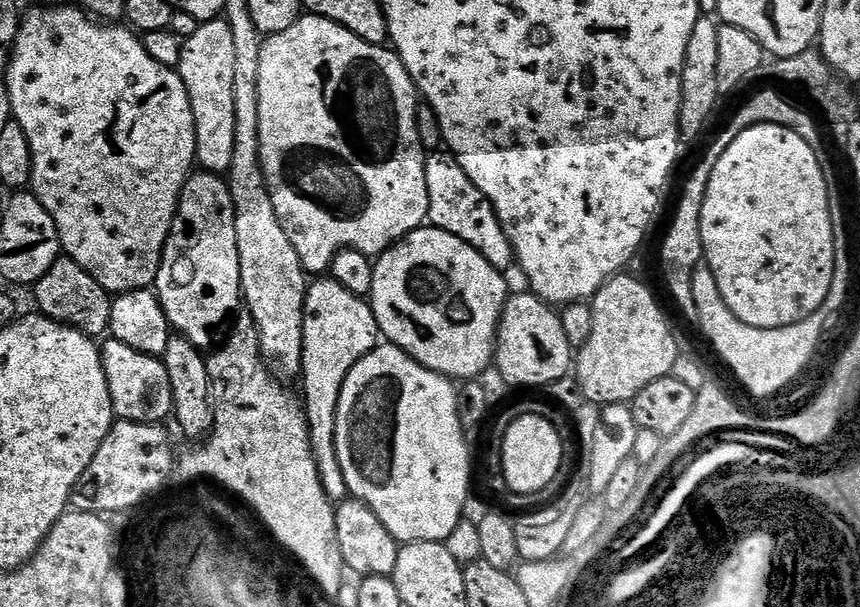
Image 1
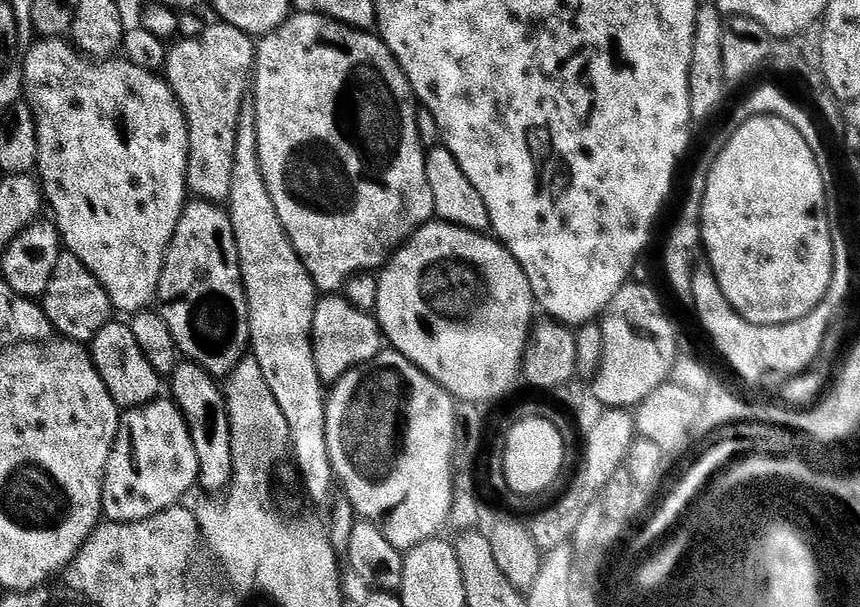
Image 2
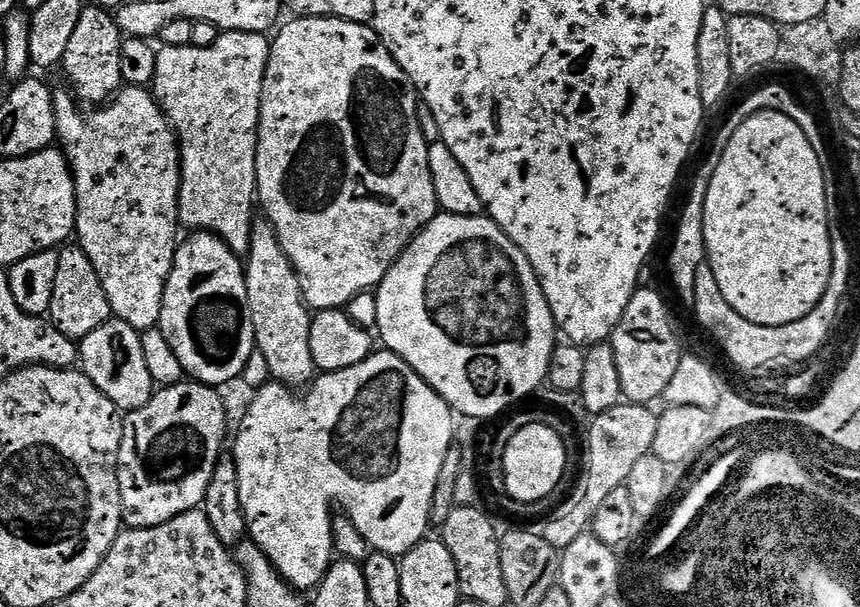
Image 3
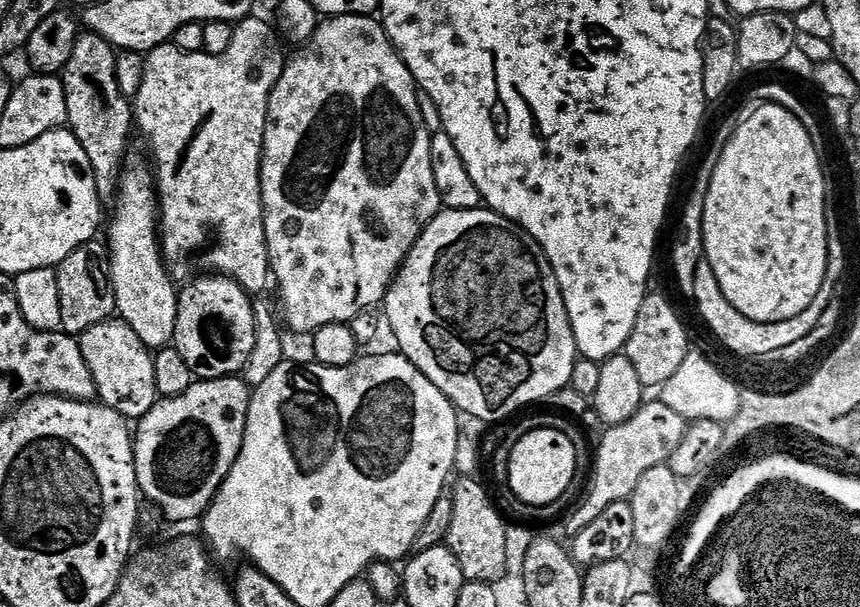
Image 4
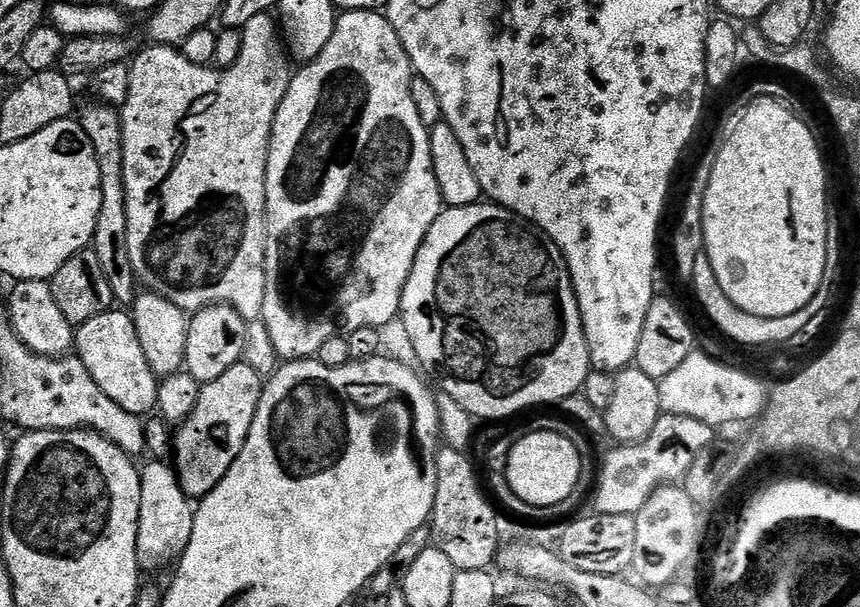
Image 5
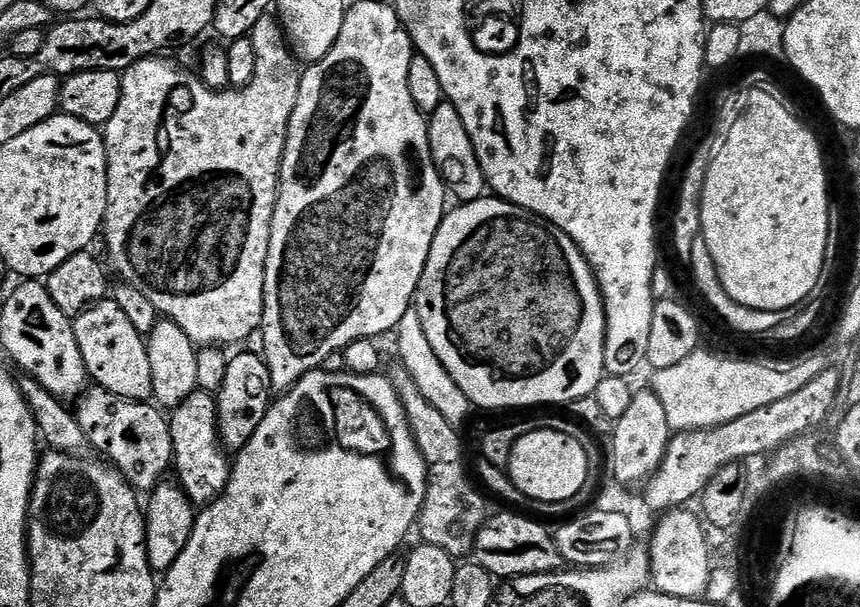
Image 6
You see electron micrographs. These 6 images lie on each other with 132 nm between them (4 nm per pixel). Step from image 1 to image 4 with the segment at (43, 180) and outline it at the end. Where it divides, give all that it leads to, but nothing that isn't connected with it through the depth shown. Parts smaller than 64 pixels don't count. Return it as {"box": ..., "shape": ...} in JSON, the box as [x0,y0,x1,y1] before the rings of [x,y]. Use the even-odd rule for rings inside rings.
{"box":[106,164,178,350],"shape":[[[145,164],[125,167],[120,173],[120,189],[111,209],[112,221],[106,224],[106,247],[119,319],[126,321],[148,349],[159,350],[169,347],[176,338],[178,288],[164,267],[164,257],[160,255],[154,172]]]}

